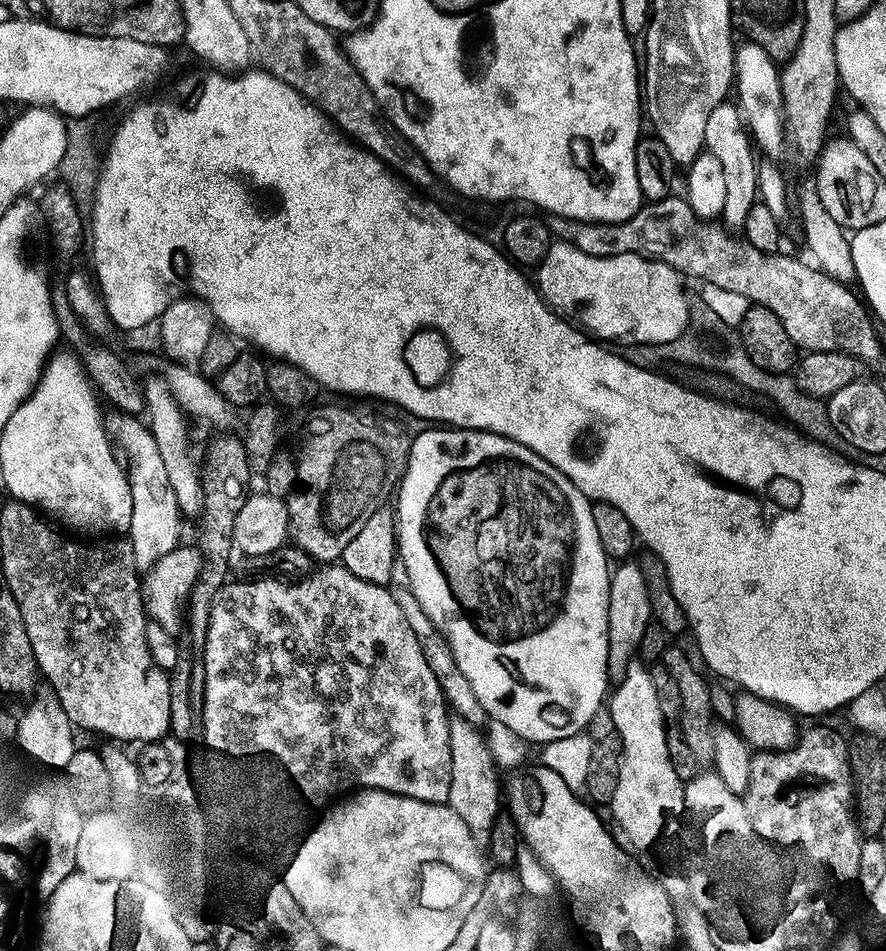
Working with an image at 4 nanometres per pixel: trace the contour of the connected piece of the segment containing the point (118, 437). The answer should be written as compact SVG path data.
M119 410L113 411L112 414L112 417L107 417L106 427L109 437L118 445L122 456L124 451L123 459L126 461L130 494L134 502L134 514L130 514L130 526L126 536L132 542L136 567L150 570L181 543L182 513L174 489L167 478L165 463L154 440L154 434L147 423L135 415L125 415Z

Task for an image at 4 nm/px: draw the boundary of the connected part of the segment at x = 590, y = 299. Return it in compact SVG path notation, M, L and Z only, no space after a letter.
M553 242L548 248L546 258L539 264L538 272L538 291L548 307L565 318L571 318L585 333L593 337L608 341L615 336L628 336L624 338L637 344L665 344L685 335L687 328L684 327L688 324L688 300L684 297L683 286L680 285L682 277L661 260L648 260L645 256L634 254L594 258L590 254L582 254L582 250L578 250L572 244Z

